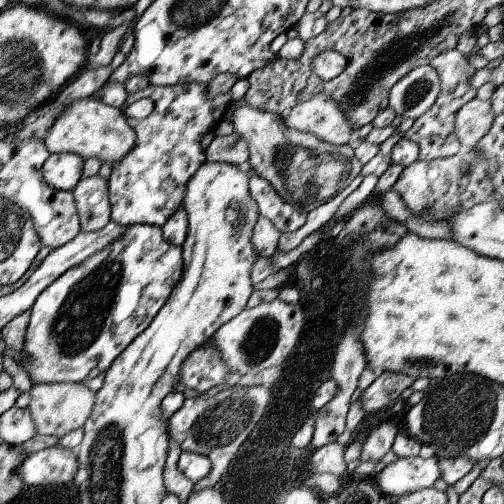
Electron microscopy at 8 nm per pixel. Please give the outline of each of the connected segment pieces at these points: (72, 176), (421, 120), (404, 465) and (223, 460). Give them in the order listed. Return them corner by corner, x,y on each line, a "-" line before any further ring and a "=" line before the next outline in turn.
50,153
42,166
43,180
58,191
73,191
82,179
85,159
75,153
=
456,49
436,56
429,63
429,66
436,70
441,83
441,90
434,105
415,120
414,126
412,126
408,132
398,132
398,134
395,133
387,140
384,140
384,142
379,145
380,150
378,150
378,154
376,154
368,164
363,166
360,176
366,177
370,174
374,174
381,177
392,164
392,150
395,148
398,140
412,140
419,147
419,161
432,161
452,157
462,150
455,134
453,126
454,118
455,113
464,106
465,103
468,103
471,99
476,97
477,90
473,90
469,84
469,79
476,70
470,66
466,56
463,56
=
437,456
428,459
400,457
388,466
381,466
372,481
389,500
433,488
436,480
441,478
439,460
=
263,385
252,387
235,387
233,390
222,390
207,398
205,394
188,394
184,405
169,419
167,428
170,437
179,442
183,451
197,453
207,457
211,463
210,473
193,485
192,494
212,488
212,484
226,471
227,465
232,462
240,450
240,446
248,440
250,434
266,407
273,400
272,388

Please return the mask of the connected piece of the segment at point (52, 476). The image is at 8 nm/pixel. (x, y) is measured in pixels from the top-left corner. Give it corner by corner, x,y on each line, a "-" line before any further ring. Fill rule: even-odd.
55,445
29,454
17,474
24,486
28,484
67,484
78,471
76,450

